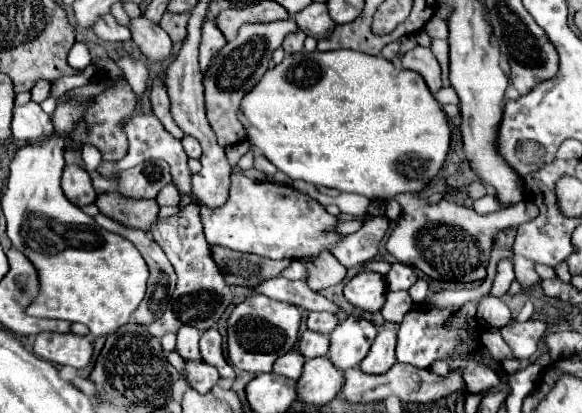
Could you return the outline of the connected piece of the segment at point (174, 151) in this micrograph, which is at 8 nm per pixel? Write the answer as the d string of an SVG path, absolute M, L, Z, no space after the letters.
M132 114L132 116L124 122L124 132L126 132L126 136L128 136L128 140L130 140L130 150L128 150L126 158L122 158L122 160L118 160L118 162L104 162L104 160L102 160L102 162L98 164L98 168L96 168L98 174L102 174L102 176L106 176L106 178L118 178L124 170L134 168L134 166L138 166L140 162L154 160L154 158L162 158L162 160L166 160L168 166L170 166L172 182L174 182L178 194L180 194L180 196L188 196L190 200L194 200L194 202L198 204L198 198L194 198L194 194L192 194L192 184L190 184L192 172L190 172L190 168L188 168L188 156L186 156L186 152L184 152L184 148L182 148L182 142L176 140L176 138L160 124L160 120L158 120L154 114Z

